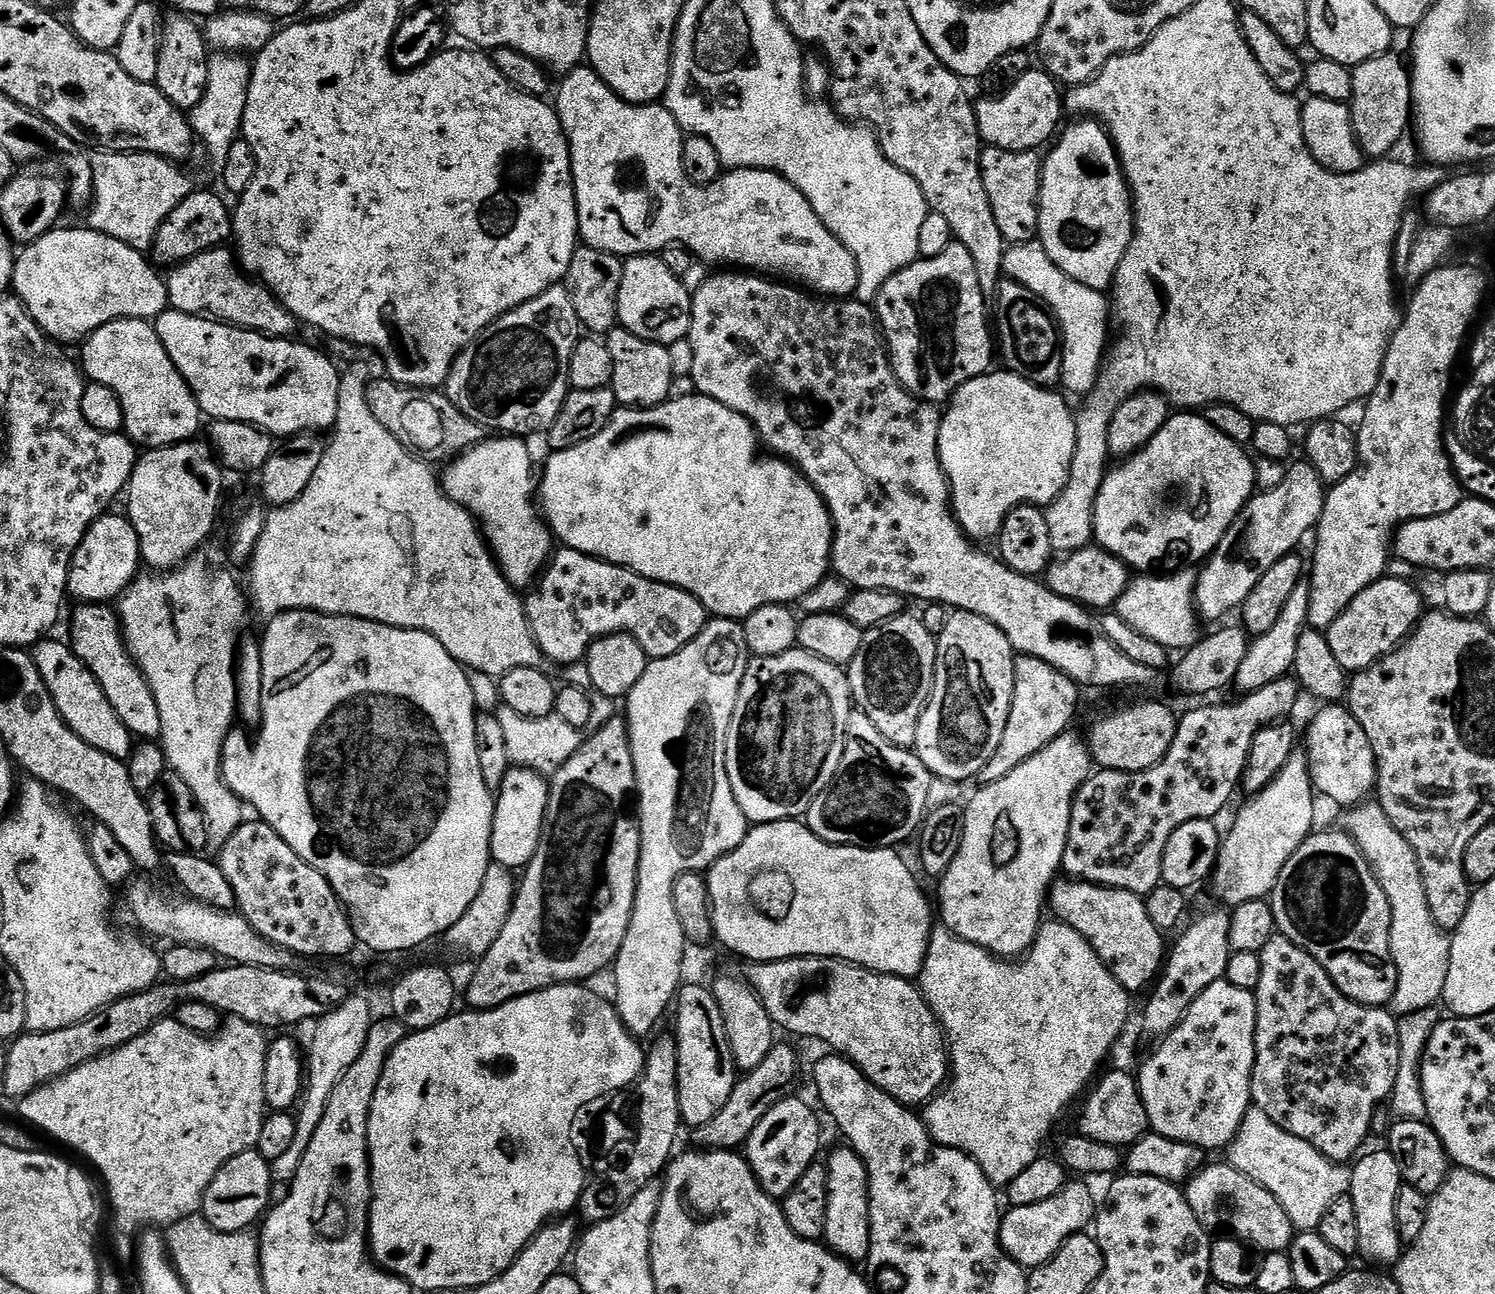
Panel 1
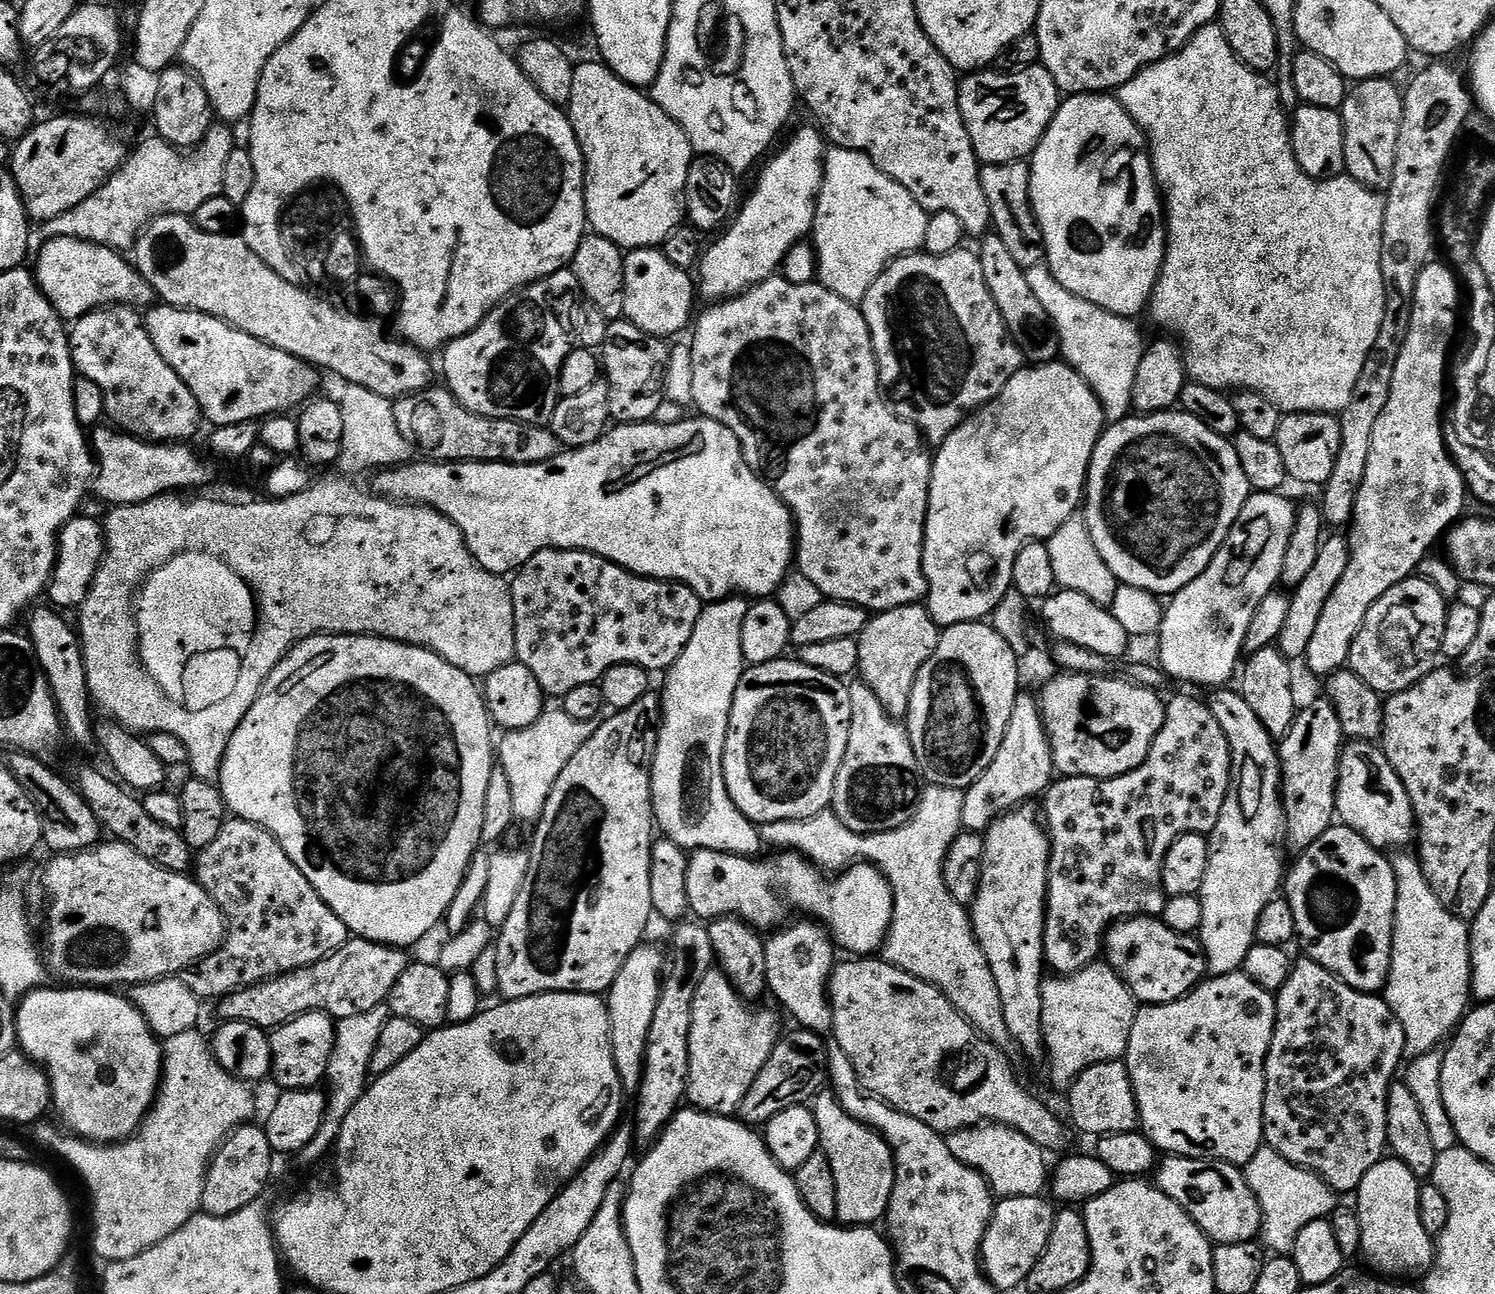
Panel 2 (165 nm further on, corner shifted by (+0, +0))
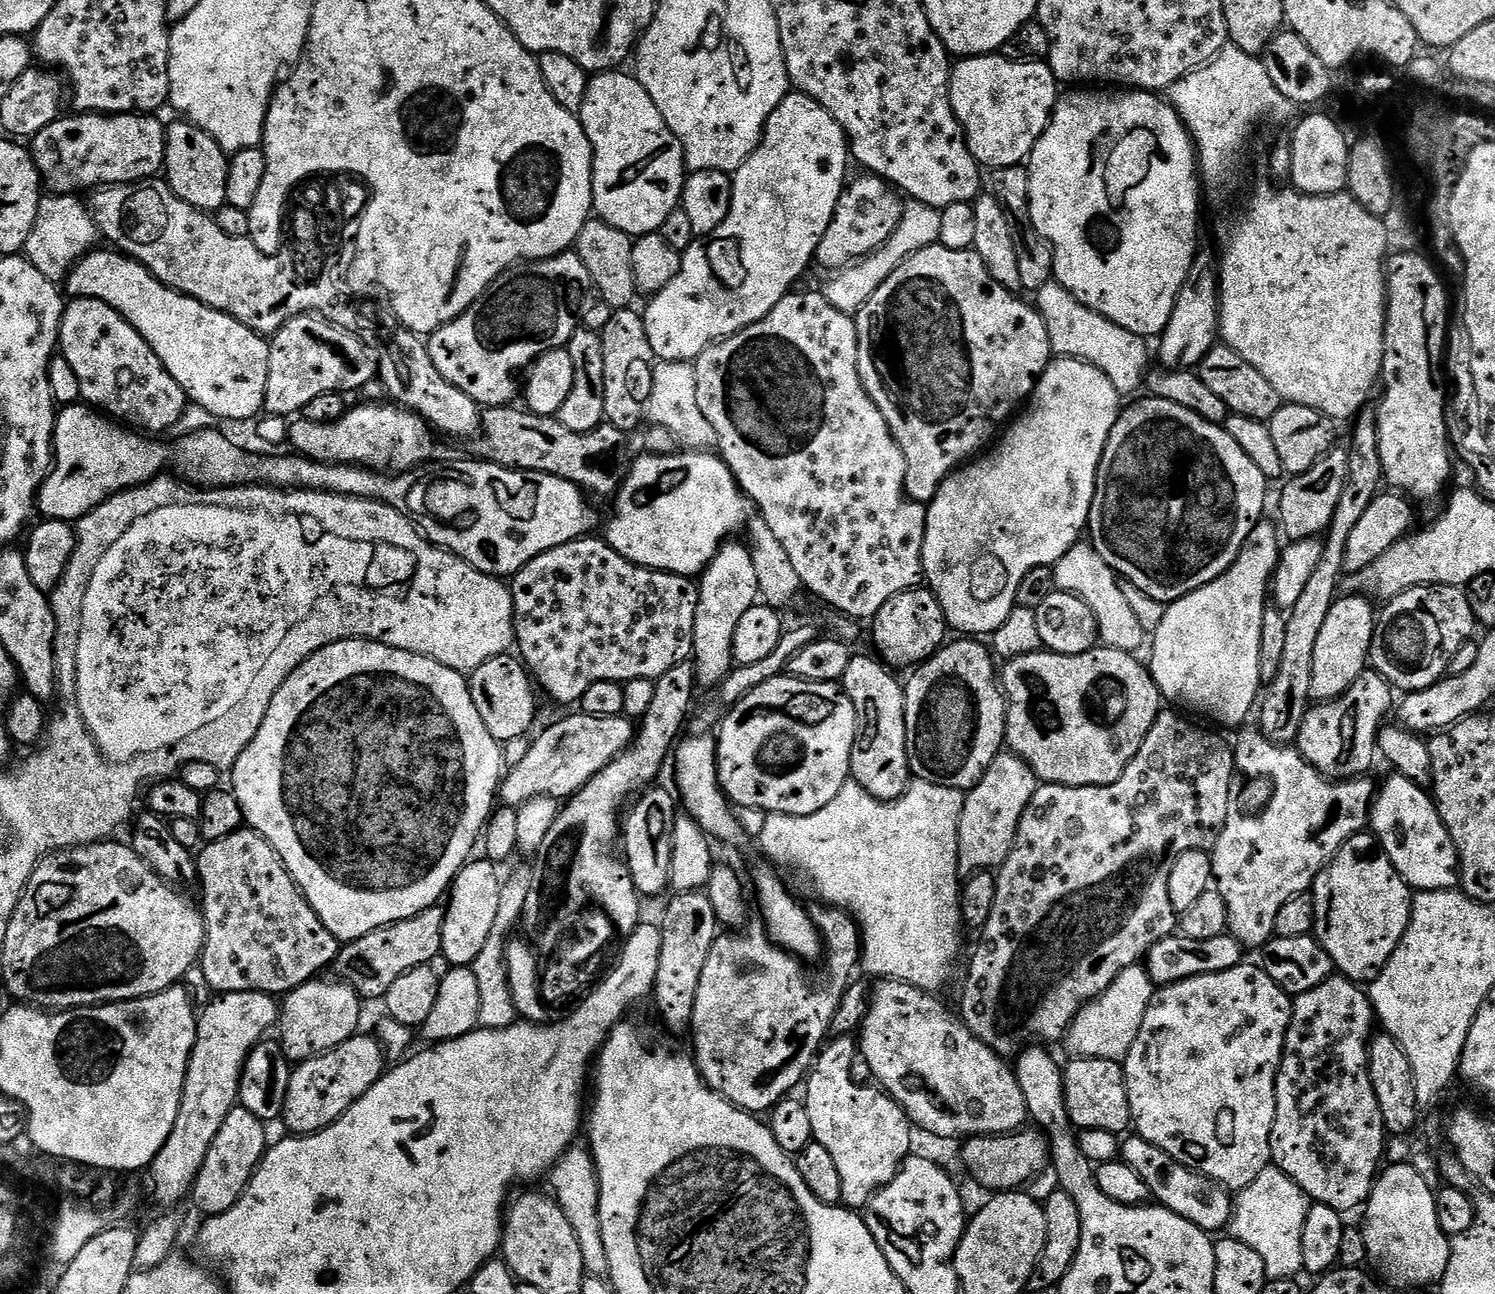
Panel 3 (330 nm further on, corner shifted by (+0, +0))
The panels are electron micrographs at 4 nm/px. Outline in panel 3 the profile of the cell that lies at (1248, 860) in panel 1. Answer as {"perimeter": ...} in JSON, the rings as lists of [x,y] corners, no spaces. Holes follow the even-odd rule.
{"perimeter":[[[1365,670],[1337,700],[1325,700],[1309,707],[1308,713],[1300,723],[1300,729],[1294,741],[1295,747],[1300,755],[1310,761],[1323,776],[1334,780],[1363,777],[1367,773],[1364,771],[1371,766],[1372,759],[1377,759],[1376,735],[1385,723],[1384,715],[1391,708],[1393,711],[1392,695],[1394,695],[1394,689],[1391,684],[1387,684],[1376,672]]]}

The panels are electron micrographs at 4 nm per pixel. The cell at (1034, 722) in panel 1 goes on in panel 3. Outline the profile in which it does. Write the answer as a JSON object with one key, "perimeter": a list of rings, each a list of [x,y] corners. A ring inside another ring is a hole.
{"perimeter":[[[1011,750],[1001,751],[990,762],[986,774],[972,788],[967,789],[964,809],[958,826],[958,862],[964,874],[999,869],[1006,862],[1018,834],[1018,822],[1030,798],[1034,798],[1038,781],[1034,770]]]}

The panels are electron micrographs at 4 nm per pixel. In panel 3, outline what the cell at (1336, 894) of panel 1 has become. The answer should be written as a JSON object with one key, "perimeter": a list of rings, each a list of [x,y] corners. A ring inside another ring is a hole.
{"perimeter":[[[1365,830],[1357,832],[1355,836],[1349,838],[1346,843],[1338,849],[1335,856],[1328,861],[1328,865],[1320,871],[1316,876],[1316,881],[1313,882],[1310,895],[1314,902],[1314,922],[1316,927],[1314,935],[1316,941],[1326,950],[1326,954],[1330,954],[1332,959],[1333,969],[1339,975],[1344,976],[1347,980],[1354,980],[1357,984],[1364,986],[1376,979],[1380,972],[1386,966],[1386,962],[1394,954],[1394,950],[1402,942],[1402,938],[1406,934],[1409,922],[1412,921],[1412,896],[1406,881],[1398,874],[1398,870],[1390,862],[1390,858],[1384,853],[1384,849],[1380,846],[1380,841],[1376,839],[1371,831]]]}

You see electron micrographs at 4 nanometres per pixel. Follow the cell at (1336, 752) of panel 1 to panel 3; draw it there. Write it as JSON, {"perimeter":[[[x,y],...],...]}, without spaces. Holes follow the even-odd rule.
{"perimeter":[[[1399,774],[1381,783],[1370,809],[1370,828],[1409,889],[1429,892],[1457,887],[1460,865],[1456,844],[1438,814],[1435,800],[1421,785]]]}

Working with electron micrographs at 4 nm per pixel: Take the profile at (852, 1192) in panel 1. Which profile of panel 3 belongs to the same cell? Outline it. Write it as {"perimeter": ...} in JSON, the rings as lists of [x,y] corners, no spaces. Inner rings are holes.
{"perimeter":[[[852,1036],[829,1039],[821,1047],[806,1077],[806,1087],[803,1089],[805,1092],[802,1092],[806,1114],[810,1114],[813,1141],[826,1146],[828,1153],[834,1157],[838,1174],[842,1178],[840,1199],[843,1207],[849,1210],[863,1209],[879,1188],[886,1187],[896,1177],[898,1170],[913,1151],[912,1132],[914,1133],[914,1125],[902,1110],[902,1106],[898,1106],[898,1102],[894,1102],[894,1098],[890,1098],[883,1088],[871,1083],[859,1084],[856,1081],[856,1076],[852,1073],[856,1060],[858,1064],[858,1044]]]}

